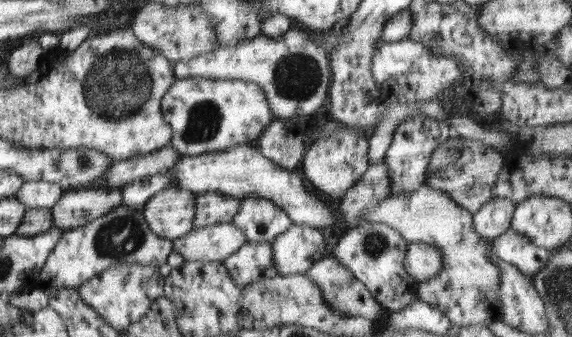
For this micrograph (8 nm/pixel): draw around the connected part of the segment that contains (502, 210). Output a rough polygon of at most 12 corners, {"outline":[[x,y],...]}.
{"outline":[[491,198],[473,213],[473,227],[494,241],[510,227],[516,204]]}

